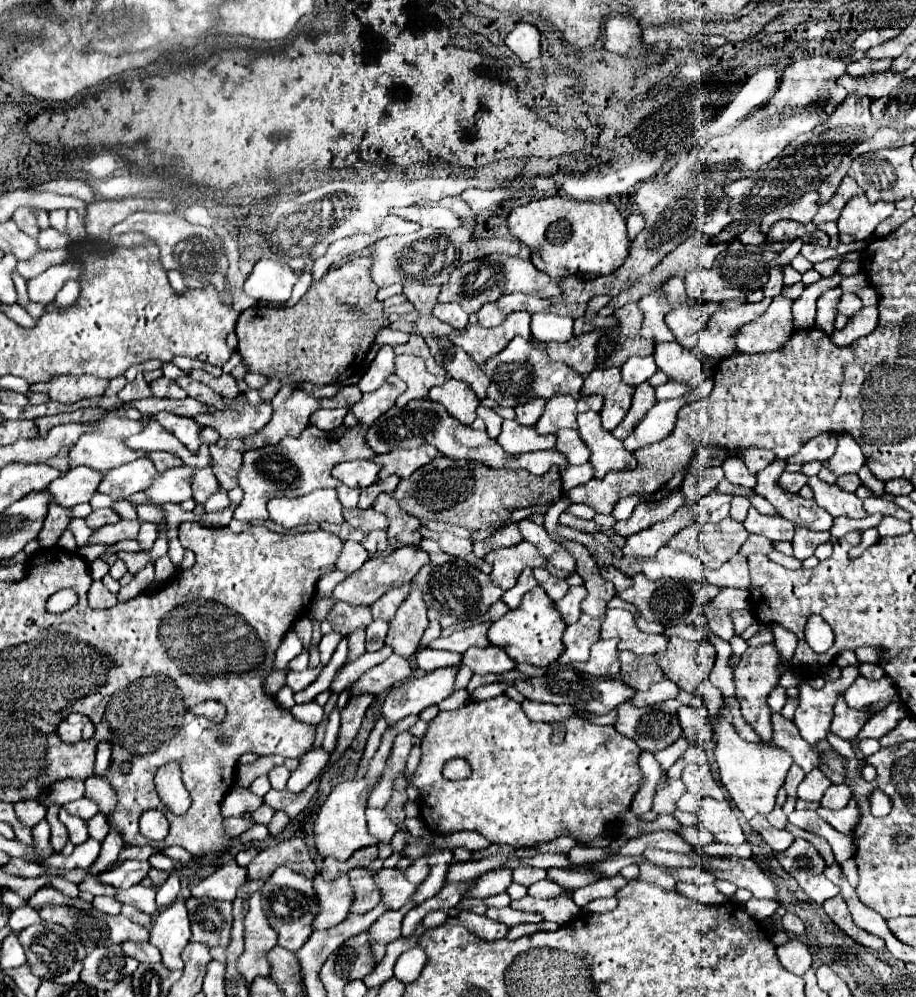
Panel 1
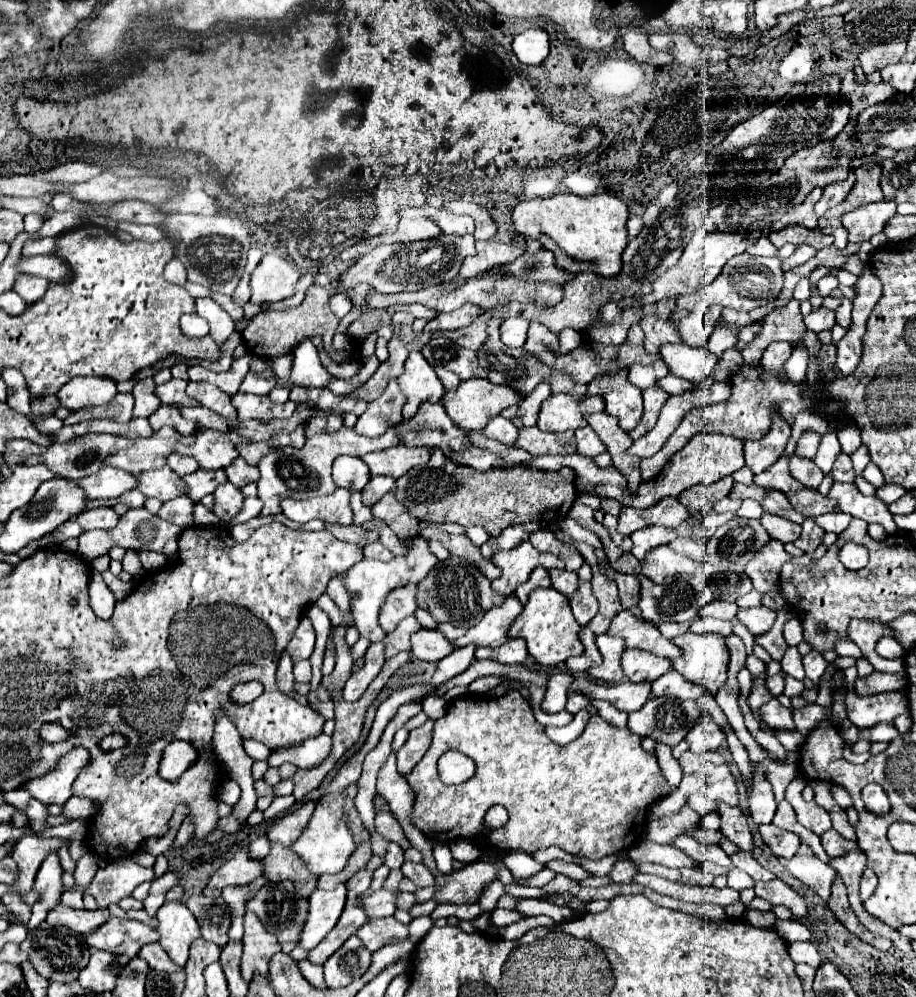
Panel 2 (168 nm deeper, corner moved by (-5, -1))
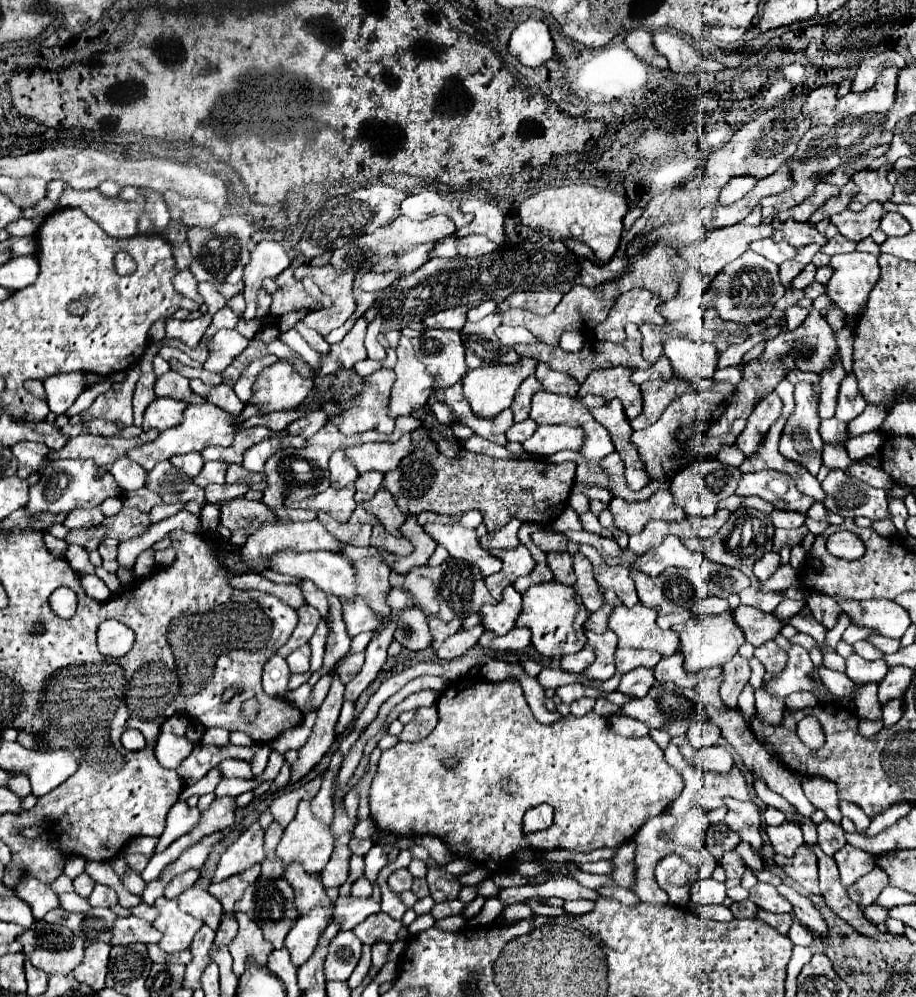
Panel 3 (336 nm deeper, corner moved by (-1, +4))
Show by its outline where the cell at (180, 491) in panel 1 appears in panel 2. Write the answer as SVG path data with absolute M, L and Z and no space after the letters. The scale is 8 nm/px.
M196 470L194 474L184 476L184 482L188 484L188 496L192 502L200 502L206 494L212 494L222 482L228 482L224 470Z

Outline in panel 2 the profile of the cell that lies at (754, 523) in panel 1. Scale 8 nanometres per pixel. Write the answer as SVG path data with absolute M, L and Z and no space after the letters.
M764 514L760 518L760 522L768 530L770 538L780 540L780 542L794 542L800 536L800 532L802 532L802 526L800 524L794 524L790 520L784 520L780 516L774 516L774 514Z

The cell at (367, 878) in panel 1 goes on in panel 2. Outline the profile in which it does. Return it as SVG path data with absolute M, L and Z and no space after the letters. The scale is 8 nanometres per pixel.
M348 890L348 900L342 912L342 918L338 920L338 924L334 926L334 930L330 930L330 934L318 944L318 948L314 948L308 956L308 960L312 964L322 966L352 934L356 934L356 930L366 922L366 912L360 904L360 898L356 892Z

